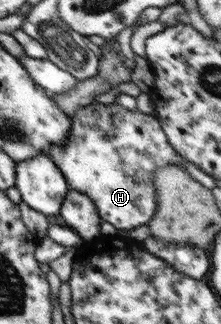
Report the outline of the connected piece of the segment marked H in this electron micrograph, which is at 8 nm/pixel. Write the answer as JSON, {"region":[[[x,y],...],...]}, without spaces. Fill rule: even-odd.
{"region":[[[117,104],[88,105],[71,118],[70,136],[64,145],[50,147],[50,159],[64,175],[69,188],[91,198],[101,220],[117,230],[148,225],[157,211],[154,172],[168,165],[185,166],[169,144],[156,116],[131,112]]]}

